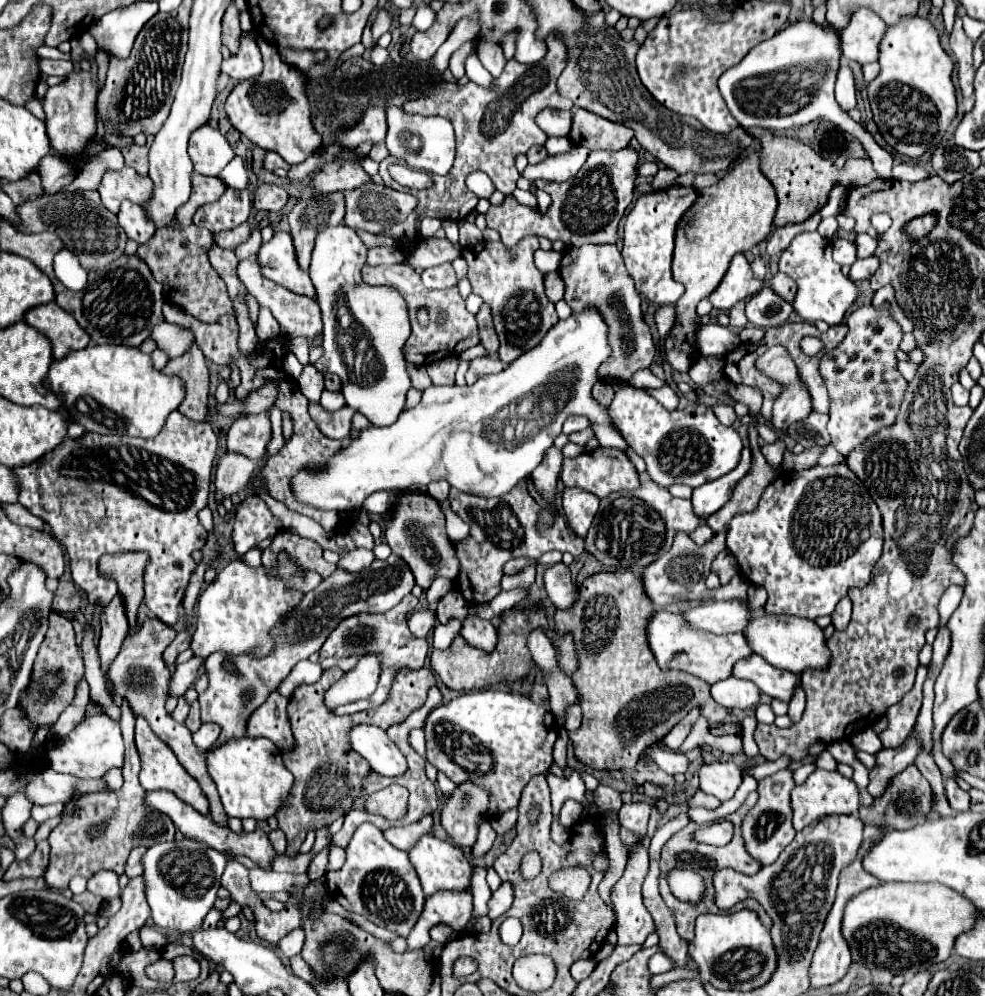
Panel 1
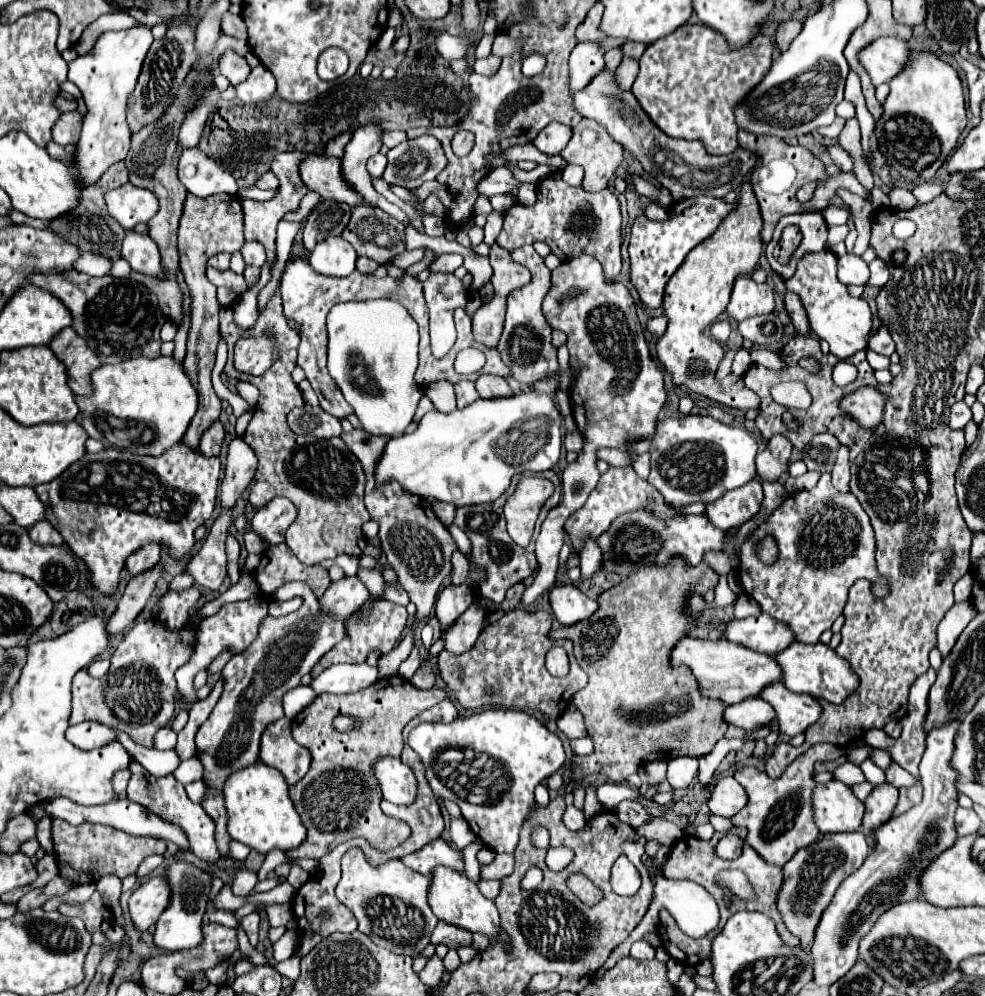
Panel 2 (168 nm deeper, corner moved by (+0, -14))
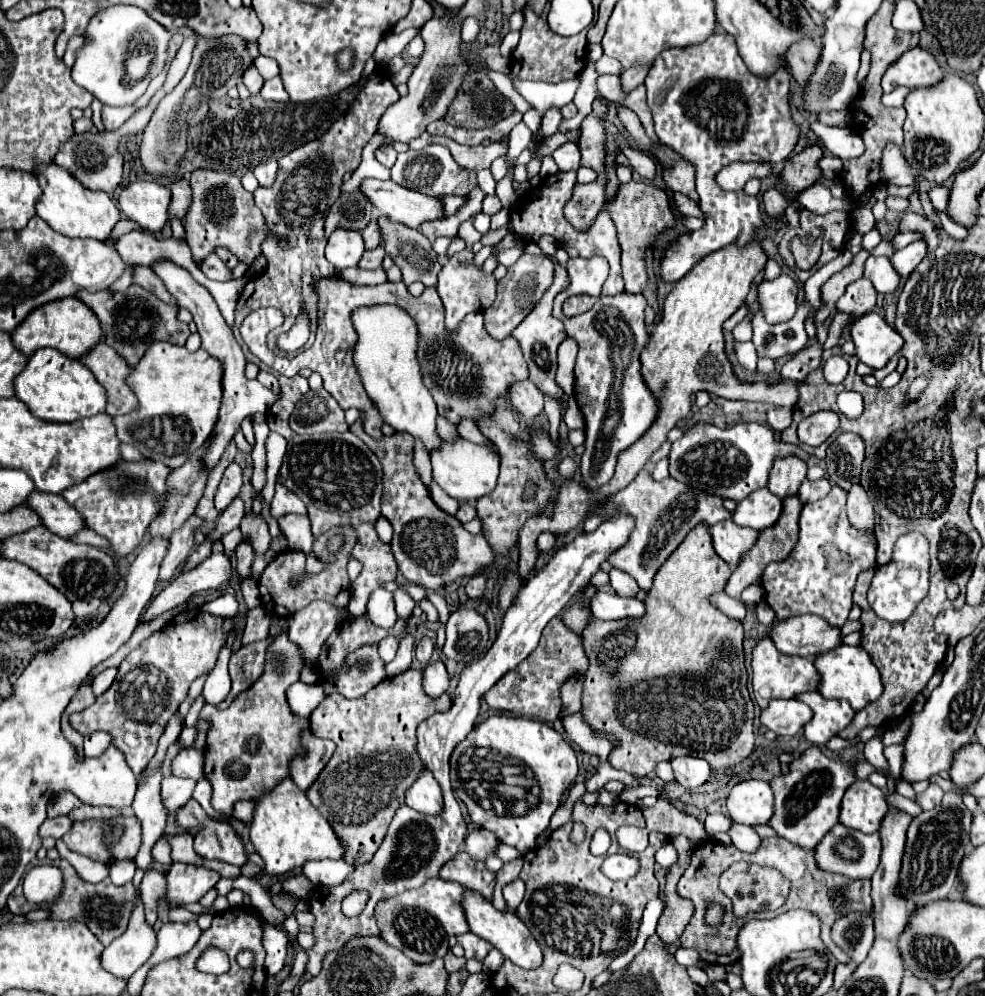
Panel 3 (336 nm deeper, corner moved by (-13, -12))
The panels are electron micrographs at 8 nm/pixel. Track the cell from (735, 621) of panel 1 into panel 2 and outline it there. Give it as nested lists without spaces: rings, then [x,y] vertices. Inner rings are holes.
[[[757,615],[757,617],[745,617],[745,619],[731,619],[723,627],[723,639],[731,643],[739,643],[747,649],[769,653],[781,651],[791,643],[795,637],[783,623],[775,623],[769,615]]]

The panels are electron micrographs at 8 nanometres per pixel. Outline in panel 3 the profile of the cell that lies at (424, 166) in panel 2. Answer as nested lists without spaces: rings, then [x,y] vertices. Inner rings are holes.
[[[430,145],[422,151],[406,151],[400,153],[394,167],[392,177],[394,183],[404,185],[406,189],[430,195],[430,197],[442,197],[442,195],[468,195],[476,187],[476,173],[462,169],[450,155],[450,151],[444,145]]]

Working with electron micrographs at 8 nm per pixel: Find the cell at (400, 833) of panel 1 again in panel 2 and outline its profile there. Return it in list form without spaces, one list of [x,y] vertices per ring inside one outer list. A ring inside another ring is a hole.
[[[441,837],[433,839],[423,849],[401,857],[401,861],[407,867],[411,867],[411,869],[415,869],[415,871],[419,871],[423,875],[427,875],[427,873],[431,875],[433,867],[437,867],[437,865],[447,865],[451,869],[463,871],[463,861],[459,857],[459,853],[451,845],[447,845]]]

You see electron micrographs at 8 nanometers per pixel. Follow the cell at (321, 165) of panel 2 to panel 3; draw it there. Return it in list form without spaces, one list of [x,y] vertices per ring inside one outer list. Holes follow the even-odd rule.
[[[364,179],[360,191],[366,193],[372,205],[390,221],[404,223],[412,229],[420,229],[420,225],[426,221],[444,219],[442,201],[438,201],[436,197],[424,197],[422,193],[404,189],[394,181]]]

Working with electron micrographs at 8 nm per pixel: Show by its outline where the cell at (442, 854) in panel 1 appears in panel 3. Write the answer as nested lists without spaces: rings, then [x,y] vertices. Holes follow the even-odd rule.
[[[466,889],[466,893],[464,893],[464,913],[468,917],[470,931],[476,933],[480,939],[488,941],[498,951],[502,951],[502,955],[506,959],[510,959],[512,963],[516,963],[522,969],[536,969],[536,967],[542,965],[544,959],[542,959],[542,949],[540,949],[538,941],[532,937],[528,927],[516,917],[514,911],[500,913],[500,911],[494,909],[494,905],[490,901],[484,901],[484,897]]]

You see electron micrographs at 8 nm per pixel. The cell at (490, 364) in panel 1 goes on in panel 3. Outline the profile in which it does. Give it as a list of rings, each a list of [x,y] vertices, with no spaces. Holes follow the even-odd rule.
[[[526,379],[526,381],[520,381],[520,383],[512,385],[510,399],[528,421],[534,421],[544,409],[546,395],[532,381]]]

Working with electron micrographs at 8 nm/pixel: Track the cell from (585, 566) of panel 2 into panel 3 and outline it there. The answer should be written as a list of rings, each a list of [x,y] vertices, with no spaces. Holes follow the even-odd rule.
[[[612,569],[610,571],[610,585],[614,587],[614,591],[620,597],[636,597],[638,595],[638,585],[632,577],[628,577],[628,573],[620,571],[620,569]]]

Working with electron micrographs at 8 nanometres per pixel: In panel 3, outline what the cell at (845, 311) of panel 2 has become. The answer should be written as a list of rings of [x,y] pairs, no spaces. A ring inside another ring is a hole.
[[[878,313],[854,317],[850,331],[858,351],[858,359],[874,371],[886,367],[886,363],[904,347],[904,339],[900,337],[900,333],[890,327]]]

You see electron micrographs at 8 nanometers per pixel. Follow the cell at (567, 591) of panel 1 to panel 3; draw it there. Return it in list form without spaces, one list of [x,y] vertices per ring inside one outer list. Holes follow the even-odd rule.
[[[598,591],[592,599],[590,611],[596,619],[612,621],[612,619],[628,619],[628,617],[642,617],[646,613],[644,603],[640,599],[624,599],[616,593],[602,593]]]

